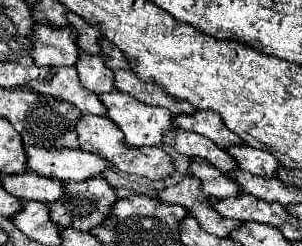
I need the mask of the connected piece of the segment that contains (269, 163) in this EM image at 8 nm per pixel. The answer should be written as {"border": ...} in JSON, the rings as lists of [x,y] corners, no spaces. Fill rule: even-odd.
{"border":[[[233,145],[233,147],[227,147],[227,153],[237,161],[239,169],[243,169],[243,171],[249,171],[253,175],[261,175],[267,179],[277,175],[279,163],[267,151],[253,149],[249,145]]]}

